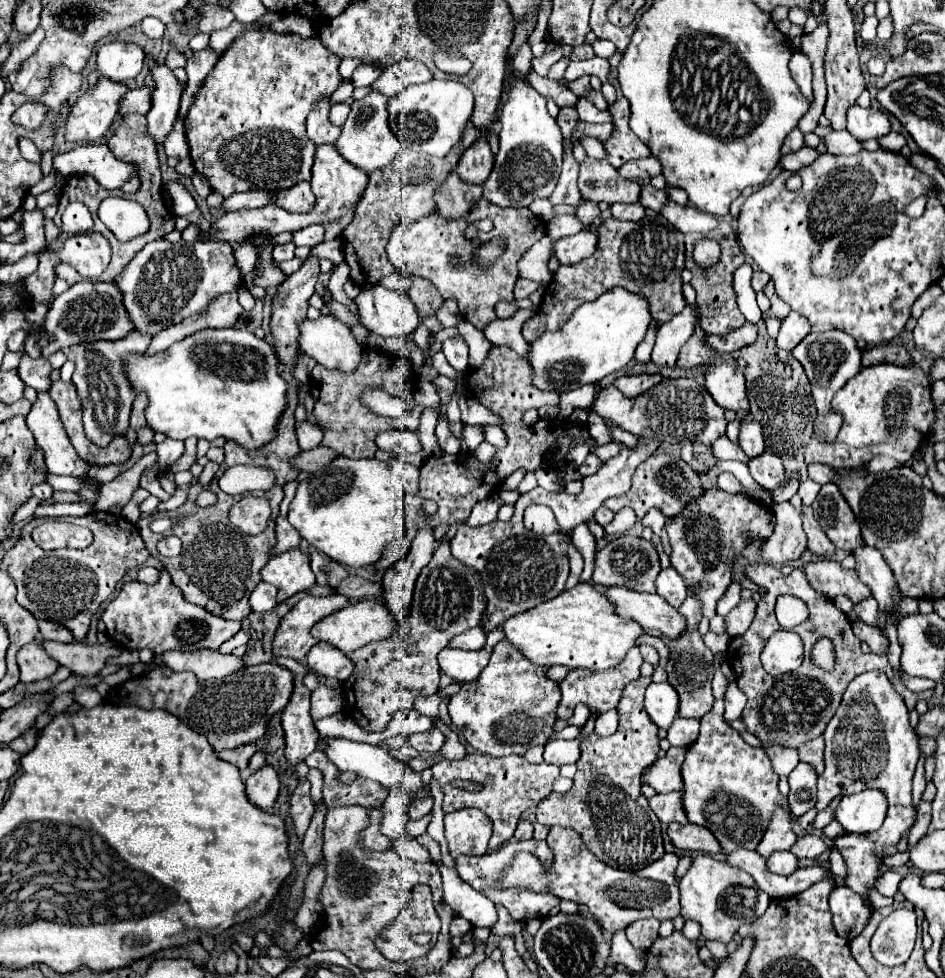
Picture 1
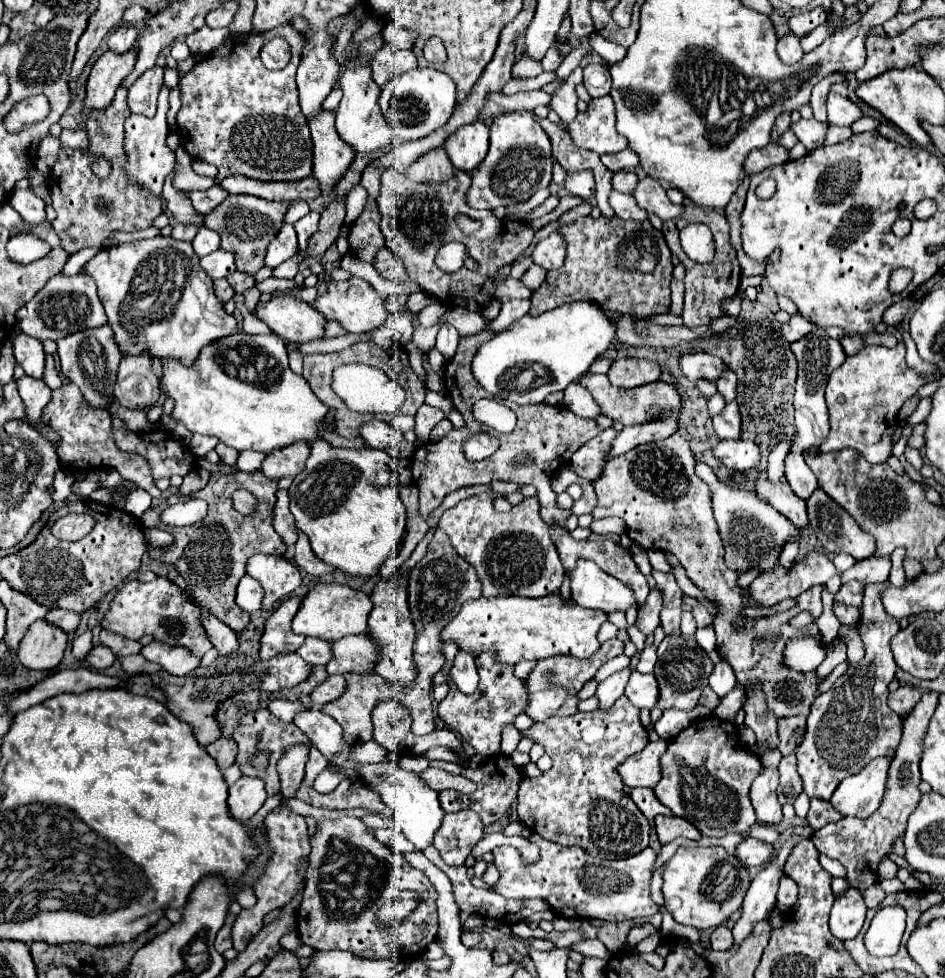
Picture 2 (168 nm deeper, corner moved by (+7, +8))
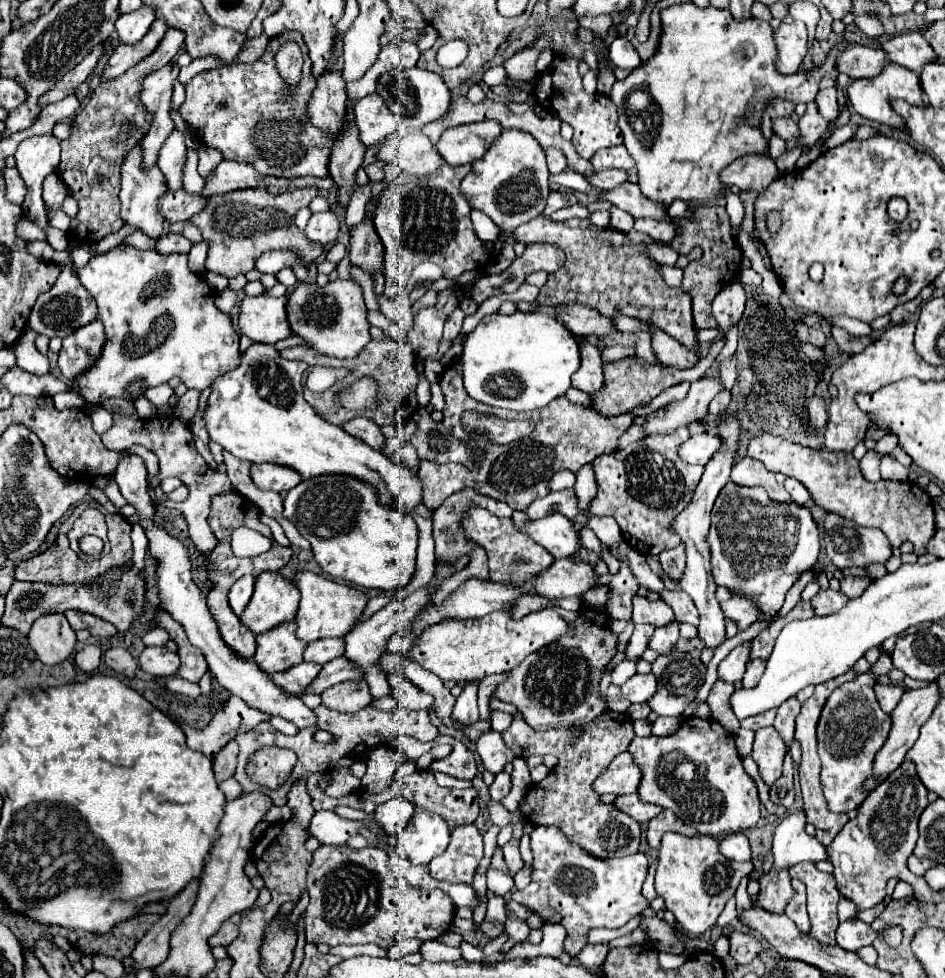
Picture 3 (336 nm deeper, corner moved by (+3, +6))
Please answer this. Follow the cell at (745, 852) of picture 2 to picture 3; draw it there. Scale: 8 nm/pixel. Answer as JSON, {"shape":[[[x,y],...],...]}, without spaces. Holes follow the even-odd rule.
{"shape":[[[727,834],[725,838],[719,840],[721,846],[721,854],[725,854],[725,858],[729,860],[737,860],[737,862],[747,862],[751,860],[751,848],[749,848],[749,840],[745,834]]]}

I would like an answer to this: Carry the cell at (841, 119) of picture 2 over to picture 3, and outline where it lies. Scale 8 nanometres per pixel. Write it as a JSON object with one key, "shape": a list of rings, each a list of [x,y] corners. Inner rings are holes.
{"shape":[[[835,88],[819,90],[819,94],[815,98],[815,104],[817,104],[817,110],[819,110],[819,114],[823,118],[835,120],[839,116],[839,110],[837,110],[837,90]]]}

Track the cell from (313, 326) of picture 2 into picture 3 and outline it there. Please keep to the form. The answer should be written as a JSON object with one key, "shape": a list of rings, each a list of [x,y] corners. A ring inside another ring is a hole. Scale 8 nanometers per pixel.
{"shape":[[[269,294],[245,296],[239,304],[239,332],[253,342],[275,344],[291,336],[287,314],[285,314],[287,298],[273,298]]]}

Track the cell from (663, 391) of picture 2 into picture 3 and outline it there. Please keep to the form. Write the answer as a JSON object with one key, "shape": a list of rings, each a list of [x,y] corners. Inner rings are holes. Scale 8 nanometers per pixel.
{"shape":[[[581,338],[581,366],[571,378],[571,386],[579,388],[587,394],[599,390],[603,386],[603,372],[601,372],[601,352],[597,346],[589,344]]]}

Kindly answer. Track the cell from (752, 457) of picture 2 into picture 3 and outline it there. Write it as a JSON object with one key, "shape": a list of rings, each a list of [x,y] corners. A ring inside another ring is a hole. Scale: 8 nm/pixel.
{"shape":[[[703,432],[703,434],[691,436],[687,442],[683,442],[683,446],[681,446],[681,450],[677,450],[677,454],[687,464],[705,466],[709,462],[709,458],[717,452],[717,448],[719,448],[719,438]]]}

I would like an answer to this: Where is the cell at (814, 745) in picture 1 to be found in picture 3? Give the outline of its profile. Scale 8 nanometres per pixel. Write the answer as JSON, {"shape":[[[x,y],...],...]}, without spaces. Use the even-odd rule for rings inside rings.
{"shape":[[[789,698],[789,702],[785,702],[781,708],[777,708],[777,716],[775,716],[775,728],[781,732],[785,744],[789,746],[793,740],[793,732],[795,732],[795,718],[801,710],[801,704],[795,698]]]}

